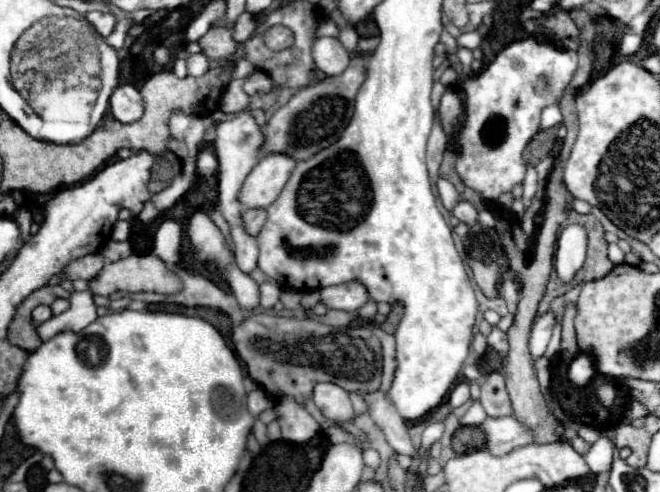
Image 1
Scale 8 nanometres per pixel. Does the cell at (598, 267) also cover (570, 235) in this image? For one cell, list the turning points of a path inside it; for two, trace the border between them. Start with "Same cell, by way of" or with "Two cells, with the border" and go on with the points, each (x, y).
Two cells, with the border (566, 225), (572, 223), (582, 224), (587, 229), (588, 250), (586, 253), (586, 260), (584, 266), (583, 268), (581, 268), (581, 270)

